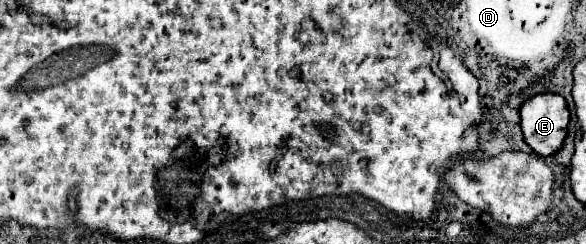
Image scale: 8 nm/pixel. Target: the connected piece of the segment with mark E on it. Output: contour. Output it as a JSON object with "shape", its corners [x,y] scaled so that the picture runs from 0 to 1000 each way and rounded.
{"shape":[[[918,381],[887,439],[887,520],[894,578],[925,643],[956,619],[973,463],[959,389]]]}

